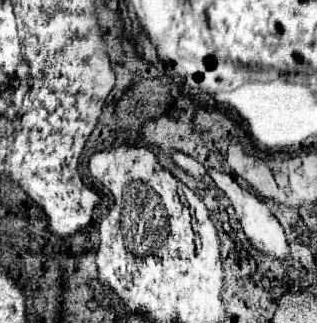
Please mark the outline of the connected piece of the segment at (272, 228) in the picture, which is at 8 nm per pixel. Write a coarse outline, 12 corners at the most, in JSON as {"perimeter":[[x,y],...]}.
{"perimeter":[[208,169],[256,249],[284,259],[286,235],[264,201]]}

